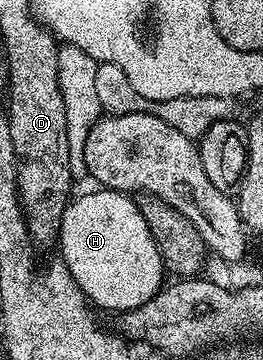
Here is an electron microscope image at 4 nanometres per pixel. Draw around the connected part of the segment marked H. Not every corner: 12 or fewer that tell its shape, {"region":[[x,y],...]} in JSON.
{"region":[[130,193],[65,208],[57,250],[100,311],[137,308],[165,282]]}

